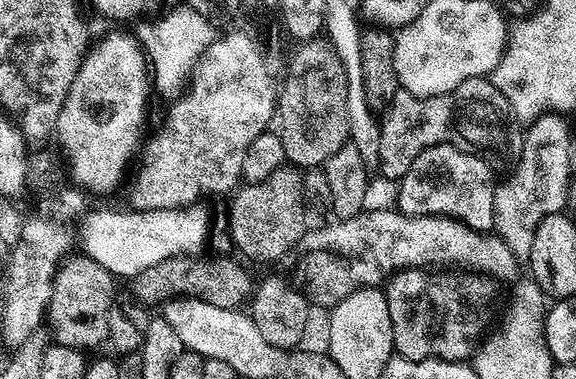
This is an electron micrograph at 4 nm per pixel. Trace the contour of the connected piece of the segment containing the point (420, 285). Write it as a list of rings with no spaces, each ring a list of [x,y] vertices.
[[[425,268],[397,271],[383,290],[391,316],[394,351],[400,357],[416,362],[428,358],[442,358],[448,362],[472,359],[479,339],[486,333],[485,325],[493,314],[493,298],[489,295],[489,285],[491,282],[488,277],[474,276],[469,272],[430,272]]]

